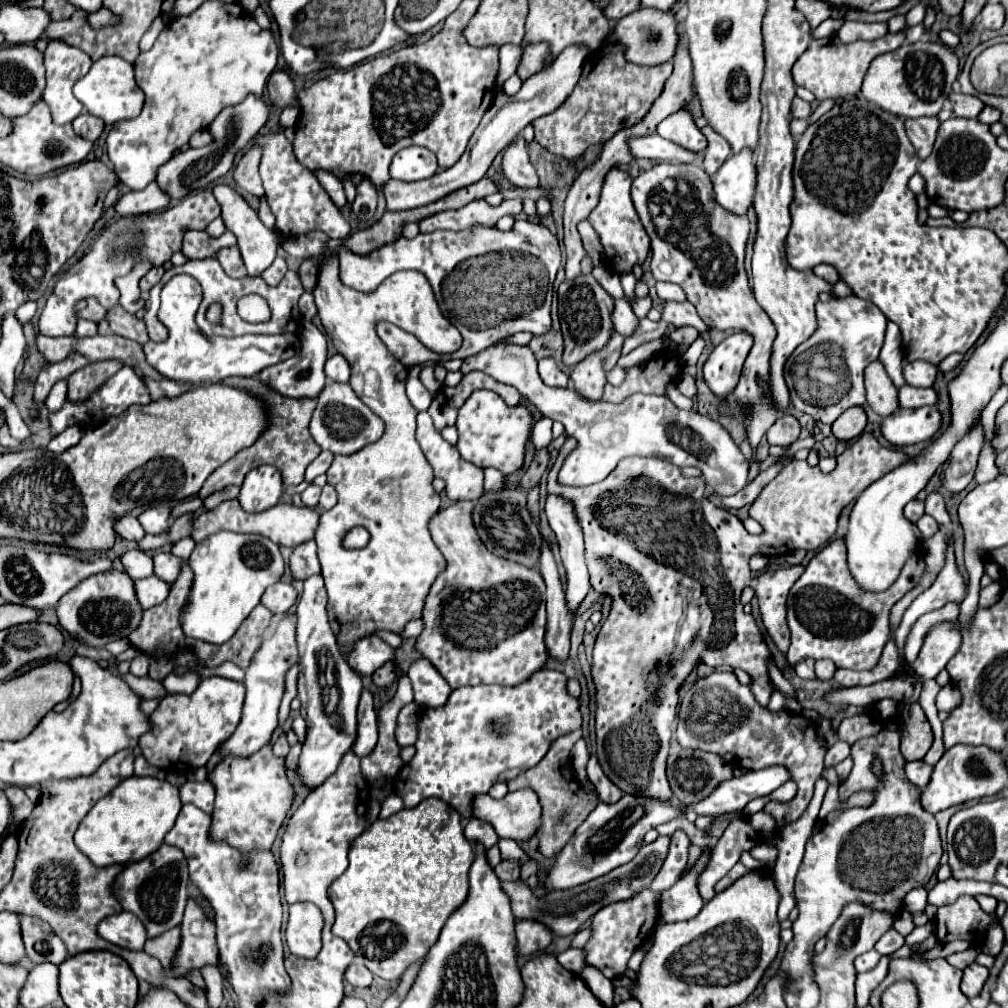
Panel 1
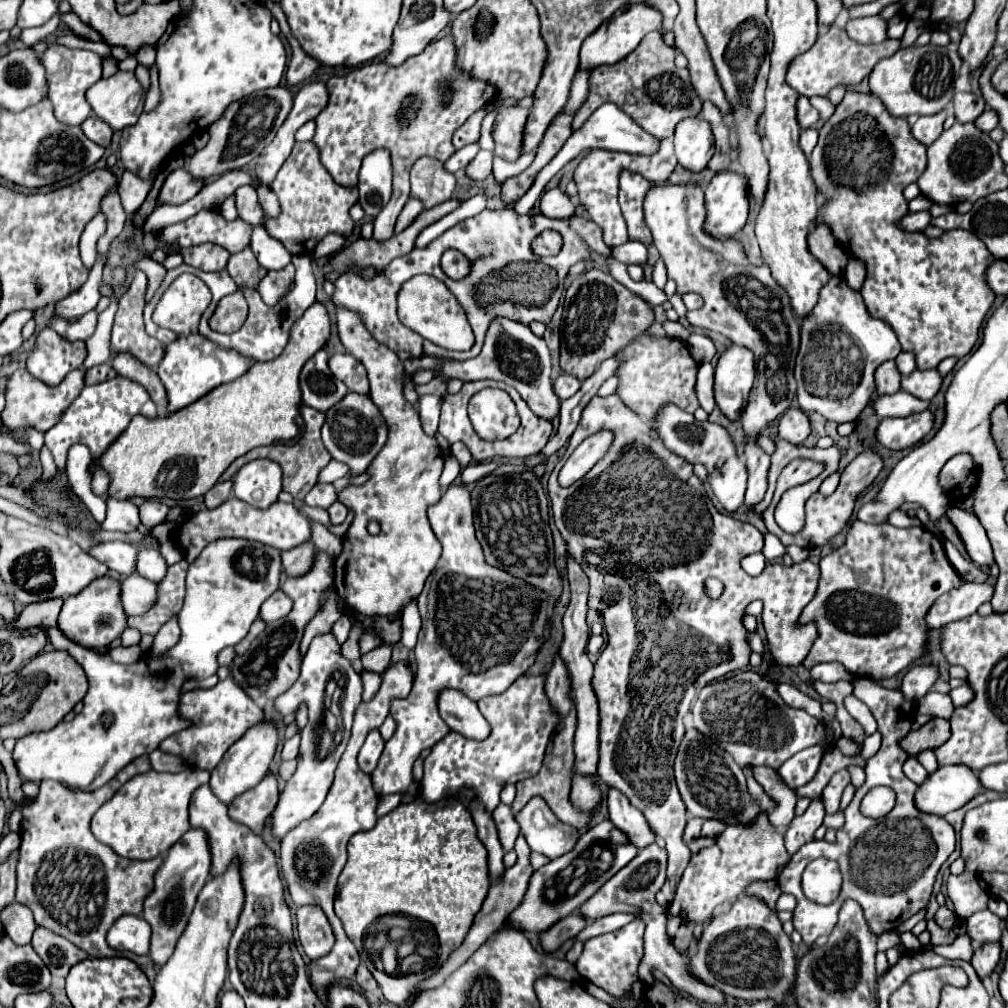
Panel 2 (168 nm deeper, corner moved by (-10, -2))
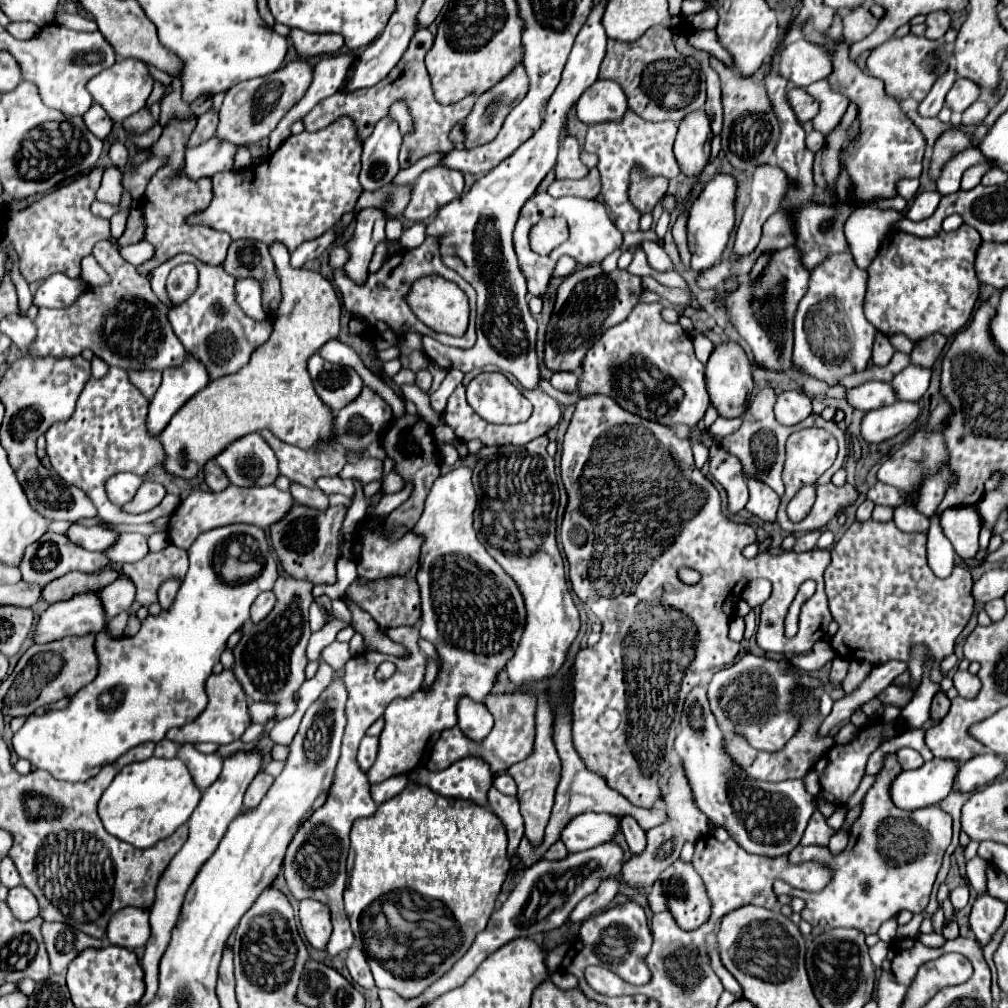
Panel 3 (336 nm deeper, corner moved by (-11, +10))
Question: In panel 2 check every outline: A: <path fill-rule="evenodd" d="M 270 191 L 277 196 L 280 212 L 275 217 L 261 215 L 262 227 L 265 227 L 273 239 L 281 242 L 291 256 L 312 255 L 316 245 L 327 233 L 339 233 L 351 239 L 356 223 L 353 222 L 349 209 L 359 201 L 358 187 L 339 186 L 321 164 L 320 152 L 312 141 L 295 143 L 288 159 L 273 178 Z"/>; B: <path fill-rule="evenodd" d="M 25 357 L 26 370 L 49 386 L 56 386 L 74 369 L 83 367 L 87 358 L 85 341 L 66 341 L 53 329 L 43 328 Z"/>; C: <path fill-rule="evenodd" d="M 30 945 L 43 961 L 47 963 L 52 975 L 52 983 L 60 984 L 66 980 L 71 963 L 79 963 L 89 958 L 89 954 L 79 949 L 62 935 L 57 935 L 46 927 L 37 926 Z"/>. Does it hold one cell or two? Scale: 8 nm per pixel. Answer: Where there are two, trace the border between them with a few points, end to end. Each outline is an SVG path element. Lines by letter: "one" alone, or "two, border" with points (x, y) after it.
A: one
B: one
C: one

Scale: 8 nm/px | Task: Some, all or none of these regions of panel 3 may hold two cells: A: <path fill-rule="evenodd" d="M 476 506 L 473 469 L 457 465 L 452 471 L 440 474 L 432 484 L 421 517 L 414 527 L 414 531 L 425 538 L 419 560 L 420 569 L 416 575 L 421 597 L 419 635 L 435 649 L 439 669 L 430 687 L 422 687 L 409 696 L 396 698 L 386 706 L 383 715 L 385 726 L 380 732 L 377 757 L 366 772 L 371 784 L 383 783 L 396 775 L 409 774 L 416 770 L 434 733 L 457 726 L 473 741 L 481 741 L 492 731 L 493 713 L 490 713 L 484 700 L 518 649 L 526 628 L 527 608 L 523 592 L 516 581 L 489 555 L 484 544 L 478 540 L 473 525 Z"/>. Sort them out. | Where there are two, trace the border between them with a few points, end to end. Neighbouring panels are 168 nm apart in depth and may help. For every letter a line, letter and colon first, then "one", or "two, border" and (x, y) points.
A: two, border (483, 701), (473, 700), (463, 694), (456, 701), (455, 706), (457, 725)

